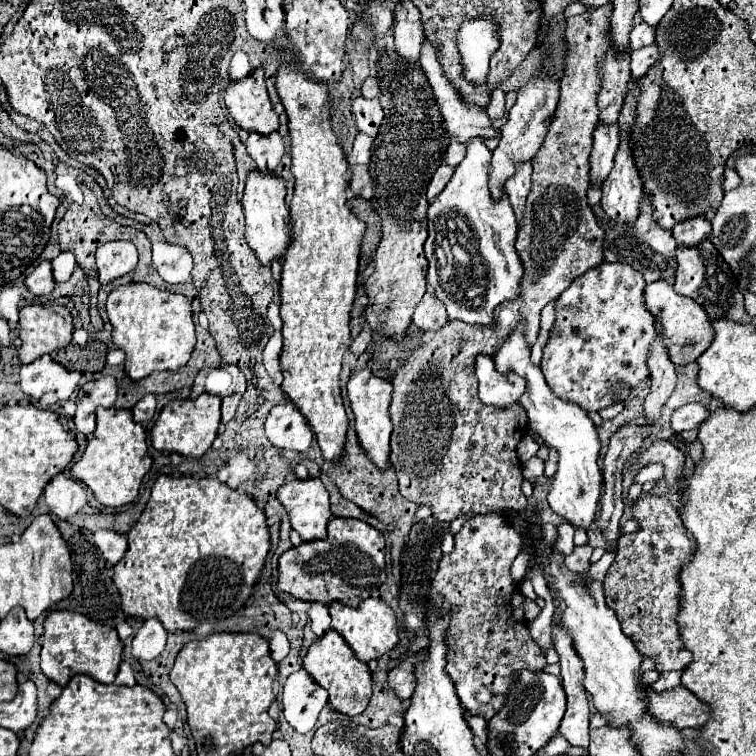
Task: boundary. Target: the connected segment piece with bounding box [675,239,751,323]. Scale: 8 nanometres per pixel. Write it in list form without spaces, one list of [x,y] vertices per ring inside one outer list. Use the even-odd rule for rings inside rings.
[[[709,239],[699,243],[697,247],[679,247],[675,253],[675,259],[679,265],[675,275],[675,291],[679,295],[685,295],[697,301],[707,311],[711,321],[713,319],[731,319],[735,323],[751,321],[743,305],[743,293],[737,289],[737,281],[729,265],[723,261],[723,257],[717,253],[717,249]]]

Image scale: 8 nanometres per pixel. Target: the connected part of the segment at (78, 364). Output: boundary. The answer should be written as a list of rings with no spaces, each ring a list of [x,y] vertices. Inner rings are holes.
[[[87,341],[85,345],[69,343],[65,349],[53,351],[51,359],[65,365],[67,369],[75,371],[91,371],[97,373],[105,365],[105,355],[107,355],[107,345],[101,341]]]

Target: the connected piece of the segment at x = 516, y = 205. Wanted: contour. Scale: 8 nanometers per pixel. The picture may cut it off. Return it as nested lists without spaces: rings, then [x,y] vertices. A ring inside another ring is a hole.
[[[525,161],[525,163],[517,165],[517,173],[513,177],[509,177],[509,181],[505,183],[505,191],[509,195],[517,221],[521,221],[521,217],[523,217],[523,205],[525,205],[529,189],[531,189],[531,163]]]

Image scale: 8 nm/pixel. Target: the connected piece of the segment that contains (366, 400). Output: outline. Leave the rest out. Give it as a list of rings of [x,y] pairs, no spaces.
[[[365,367],[361,371],[351,371],[349,383],[347,383],[347,395],[351,401],[351,409],[355,413],[355,427],[357,437],[361,441],[361,447],[369,455],[369,459],[385,469],[389,465],[389,435],[393,431],[391,419],[389,419],[389,401],[391,401],[391,383],[377,377],[371,367]]]

